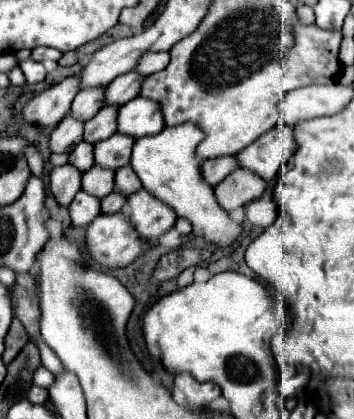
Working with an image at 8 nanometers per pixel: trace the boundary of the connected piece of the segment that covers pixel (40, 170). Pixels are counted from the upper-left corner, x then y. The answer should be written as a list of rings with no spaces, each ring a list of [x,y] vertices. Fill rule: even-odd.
[[[30,146],[30,148],[26,148],[24,154],[26,154],[26,160],[28,160],[28,164],[30,164],[32,174],[38,176],[38,178],[42,178],[42,174],[44,174],[44,160],[42,160],[40,152],[38,152],[34,146]]]

